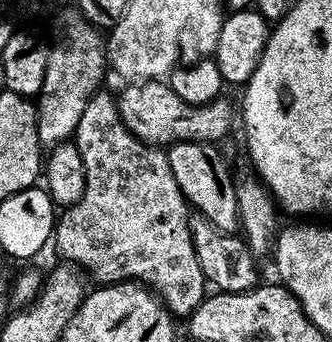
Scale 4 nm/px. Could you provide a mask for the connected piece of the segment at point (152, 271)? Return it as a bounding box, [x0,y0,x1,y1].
[52,89,208,317]

